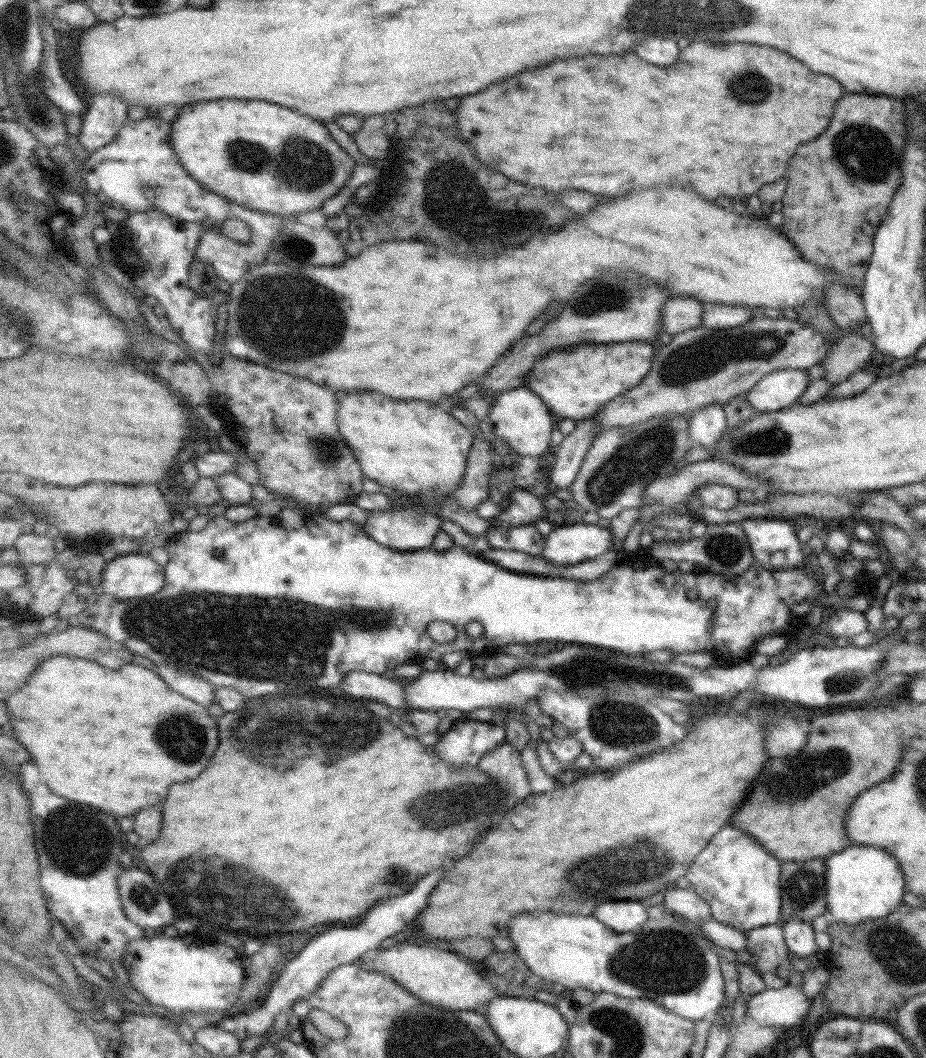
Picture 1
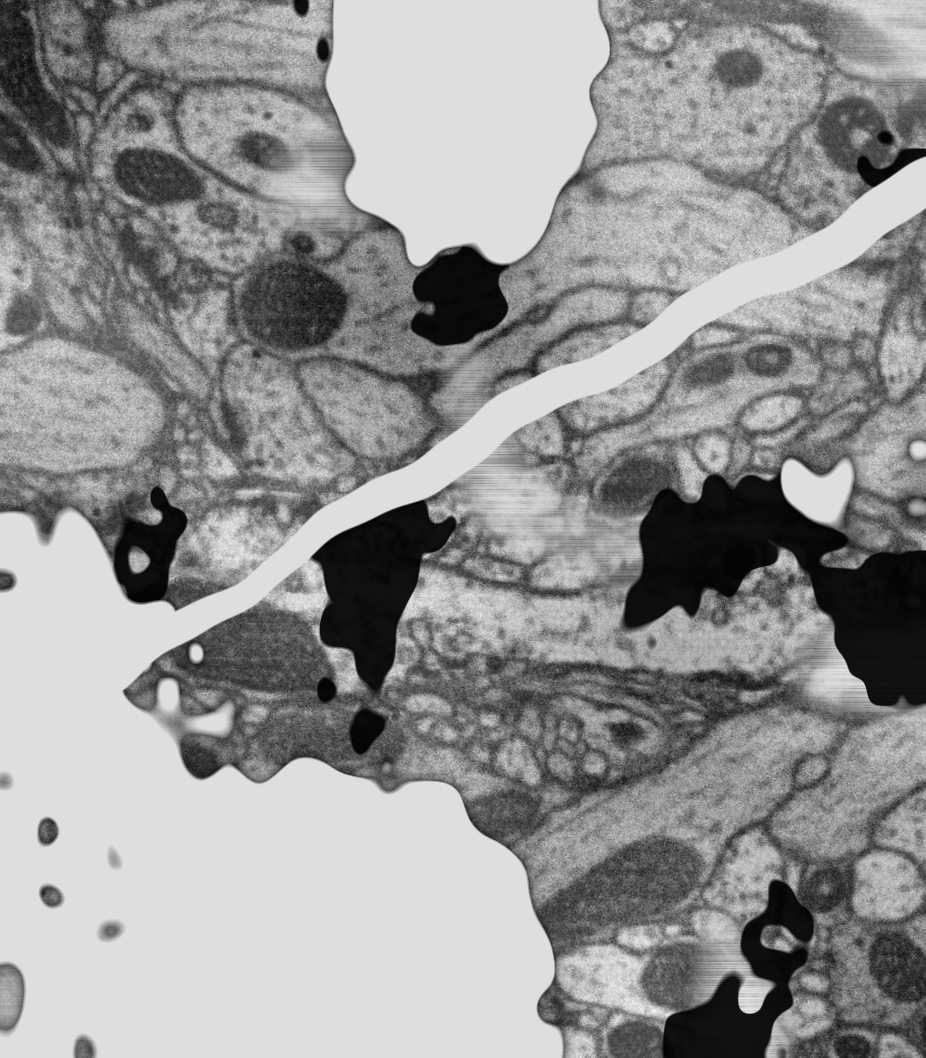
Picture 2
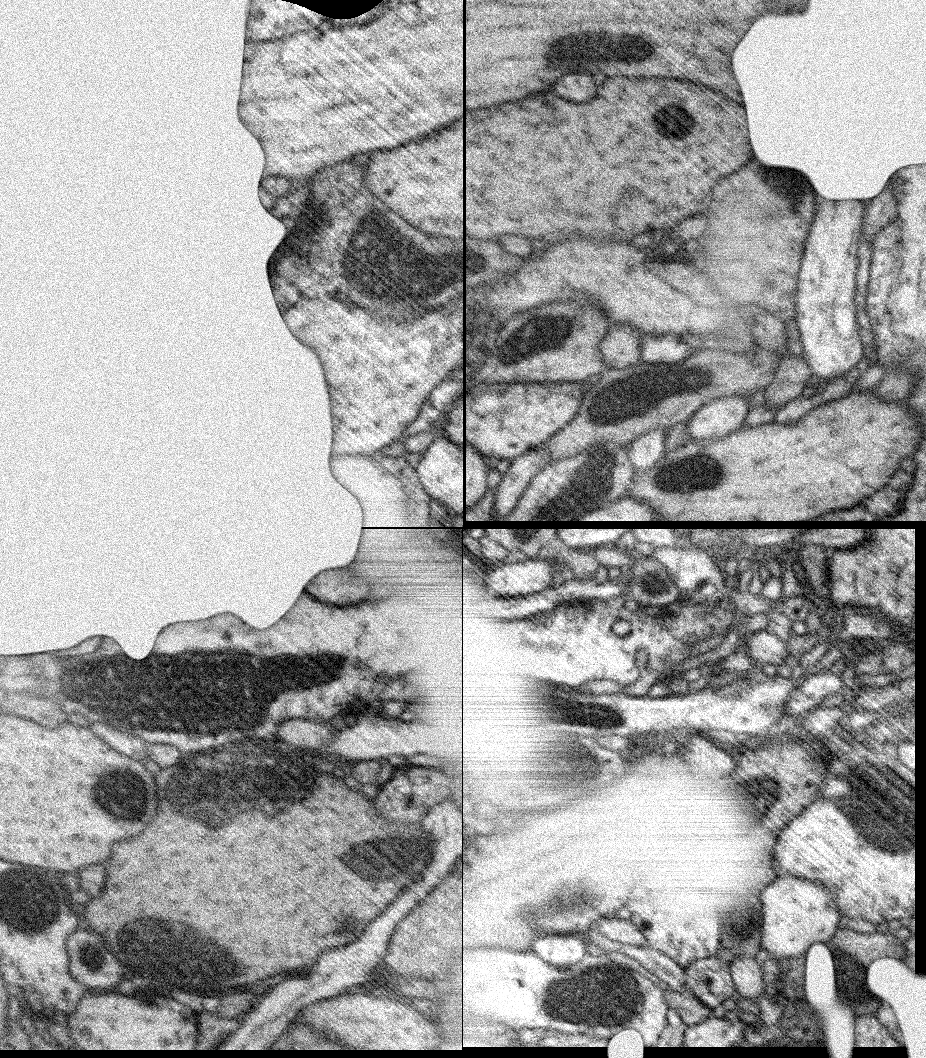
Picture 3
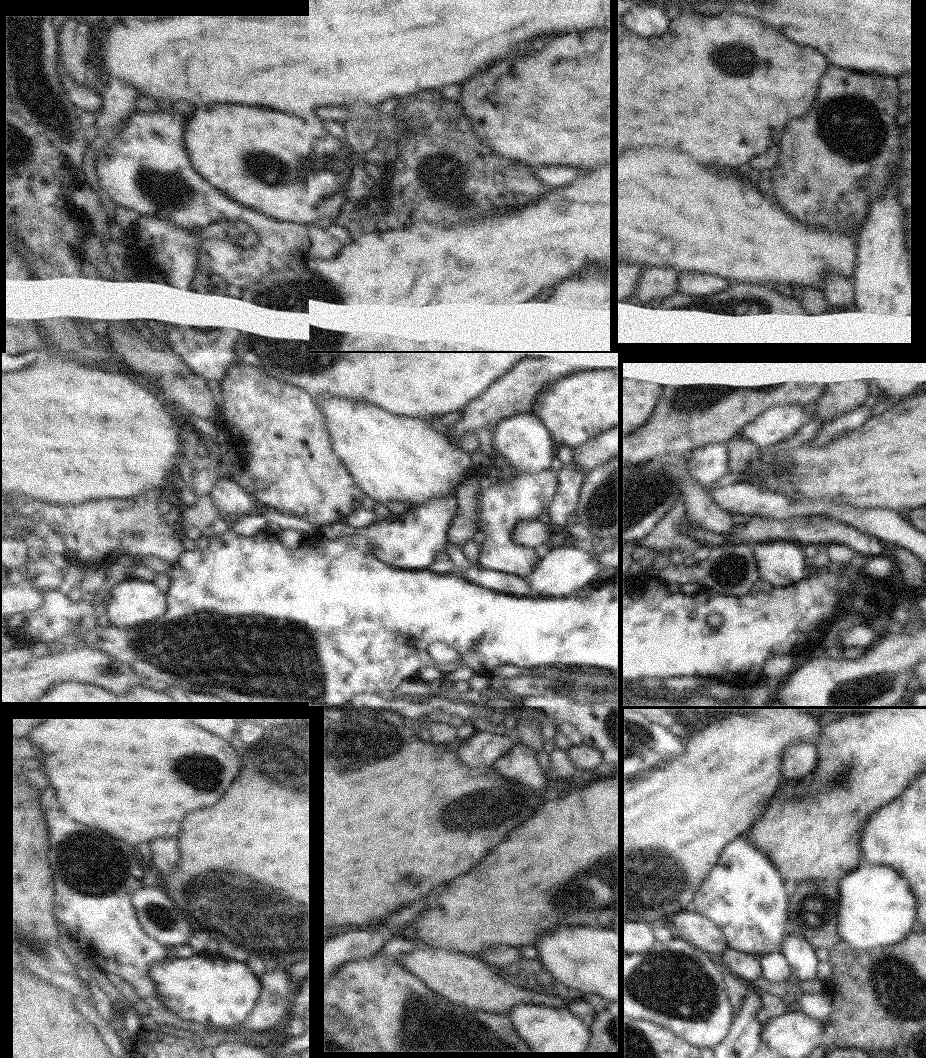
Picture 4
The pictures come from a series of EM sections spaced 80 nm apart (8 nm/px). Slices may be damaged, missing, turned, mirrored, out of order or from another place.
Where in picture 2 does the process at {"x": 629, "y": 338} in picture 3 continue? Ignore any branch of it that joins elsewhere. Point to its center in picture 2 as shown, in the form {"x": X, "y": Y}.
{"x": 649, "y": 308}

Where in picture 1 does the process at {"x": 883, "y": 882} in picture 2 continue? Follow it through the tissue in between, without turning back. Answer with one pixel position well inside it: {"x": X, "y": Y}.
{"x": 862, "y": 883}

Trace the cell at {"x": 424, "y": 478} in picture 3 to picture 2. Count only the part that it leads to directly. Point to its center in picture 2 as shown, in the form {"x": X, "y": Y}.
{"x": 540, "y": 430}

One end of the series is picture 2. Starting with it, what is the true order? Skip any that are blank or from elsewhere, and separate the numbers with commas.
2, 4, 1, 3

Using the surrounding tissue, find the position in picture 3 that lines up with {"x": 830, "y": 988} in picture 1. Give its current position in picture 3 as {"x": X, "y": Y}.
{"x": 776, "y": 1015}

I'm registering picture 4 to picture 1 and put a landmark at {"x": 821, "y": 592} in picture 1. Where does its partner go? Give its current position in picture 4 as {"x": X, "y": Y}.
{"x": 826, "y": 606}

